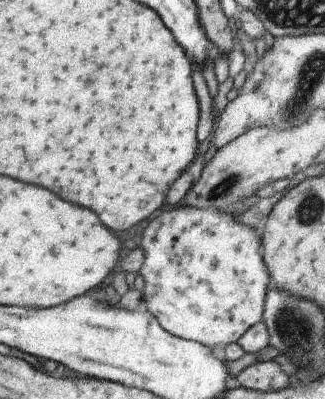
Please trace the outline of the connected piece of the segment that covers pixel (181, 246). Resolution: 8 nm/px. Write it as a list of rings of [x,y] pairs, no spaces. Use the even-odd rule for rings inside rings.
[[[182,203],[172,206],[162,215],[153,220],[144,232],[142,239],[142,247],[146,249],[147,259],[143,268],[143,275],[146,281],[144,290],[144,301],[147,307],[156,315],[156,318],[162,323],[167,331],[180,338],[202,343],[204,346],[210,347],[218,353],[221,353],[229,344],[237,343],[238,339],[257,322],[262,321],[264,314],[265,296],[268,290],[268,269],[264,266],[261,246],[261,236],[256,235],[254,229],[250,225],[240,225],[233,220],[234,216],[220,212],[214,209],[192,208]]]

